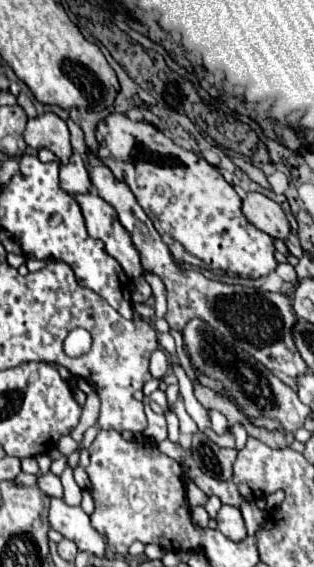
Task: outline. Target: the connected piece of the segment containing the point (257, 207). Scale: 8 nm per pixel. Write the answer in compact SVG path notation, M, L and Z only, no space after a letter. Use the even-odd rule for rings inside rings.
M247 192L247 196L243 198L243 214L253 226L273 238L285 240L291 232L281 206L259 192Z

